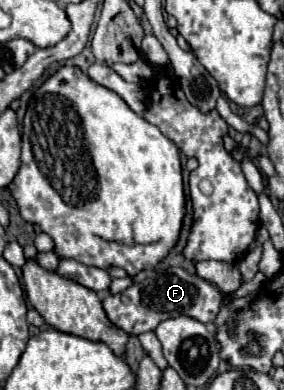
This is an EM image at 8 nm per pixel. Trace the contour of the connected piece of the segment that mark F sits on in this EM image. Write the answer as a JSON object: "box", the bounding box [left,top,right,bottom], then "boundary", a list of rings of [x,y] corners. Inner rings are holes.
{"box":[102,267,222,335],"boundary":[[[170,267],[162,273],[150,273],[142,283],[134,283],[122,293],[108,293],[102,305],[108,319],[116,327],[126,331],[128,335],[142,335],[146,331],[154,331],[160,321],[178,315],[188,315],[192,319],[198,319],[200,323],[210,323],[216,319],[222,299],[222,293],[208,281],[200,279],[198,275],[190,275],[180,267]]]}

